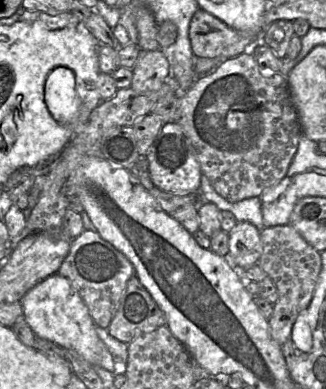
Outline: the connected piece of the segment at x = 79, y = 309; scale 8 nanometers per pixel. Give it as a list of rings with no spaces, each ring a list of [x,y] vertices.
[[[58,273],[48,276],[33,286],[21,299],[23,316],[33,333],[80,354],[92,366],[114,371],[114,359],[99,338],[89,310],[70,281]]]

